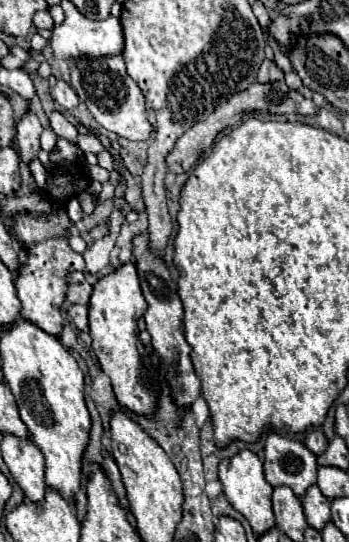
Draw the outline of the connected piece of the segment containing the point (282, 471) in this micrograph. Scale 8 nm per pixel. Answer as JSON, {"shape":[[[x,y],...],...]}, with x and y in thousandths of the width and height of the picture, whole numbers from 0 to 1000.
{"shape":[[[768,801],[756,878],[779,900],[819,893],[842,915],[865,919],[905,893],[905,841],[854,812]]]}

